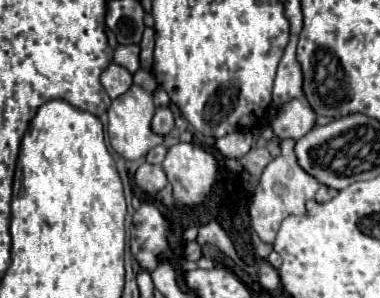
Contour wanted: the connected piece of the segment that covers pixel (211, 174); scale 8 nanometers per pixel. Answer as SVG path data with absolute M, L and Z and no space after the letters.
M192 143L170 147L162 167L174 187L174 197L184 205L200 205L206 201L218 175L214 155Z

